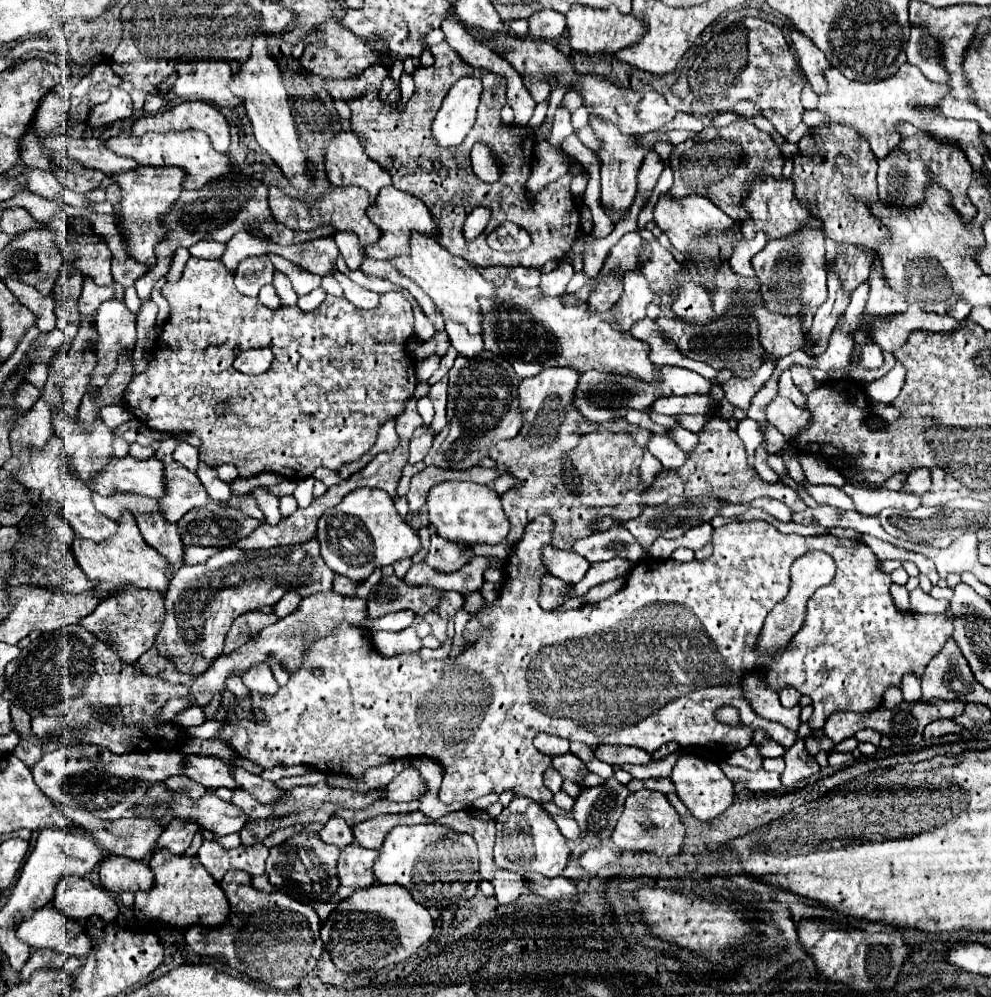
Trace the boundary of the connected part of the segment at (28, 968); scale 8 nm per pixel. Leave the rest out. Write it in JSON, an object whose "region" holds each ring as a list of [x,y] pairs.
{"region":[[[40,949],[40,951],[34,951],[30,955],[30,961],[24,965],[22,973],[20,973],[20,979],[26,981],[34,971],[38,969],[56,969],[56,967],[64,967],[64,961],[66,957],[62,957],[60,953],[56,951],[50,951],[50,949]]]}

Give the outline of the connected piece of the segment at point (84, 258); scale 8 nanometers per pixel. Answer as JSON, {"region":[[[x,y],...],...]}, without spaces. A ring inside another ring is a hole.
{"region":[[[74,235],[74,241],[70,243],[74,245],[74,251],[80,255],[80,259],[76,261],[76,267],[92,277],[92,281],[96,285],[112,285],[114,279],[112,279],[112,273],[110,273],[110,267],[112,267],[112,251],[108,249],[106,243],[94,239],[92,235],[88,237],[78,237]]]}

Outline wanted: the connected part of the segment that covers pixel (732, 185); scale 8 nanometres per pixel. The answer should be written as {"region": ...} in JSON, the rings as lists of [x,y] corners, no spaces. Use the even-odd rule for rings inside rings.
{"region":[[[738,119],[724,127],[722,133],[706,127],[696,133],[696,137],[674,145],[670,153],[670,167],[674,171],[674,185],[670,189],[672,197],[702,195],[718,205],[726,215],[736,217],[736,221],[744,221],[750,219],[750,213],[746,213],[742,201],[746,199],[746,193],[750,193],[754,177],[758,177],[758,173],[782,177],[784,155],[768,133],[750,125],[746,119]]]}

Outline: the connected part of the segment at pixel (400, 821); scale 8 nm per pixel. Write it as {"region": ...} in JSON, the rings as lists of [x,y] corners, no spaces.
{"region":[[[414,811],[414,813],[400,813],[400,815],[380,815],[374,819],[368,819],[356,827],[352,827],[354,831],[354,839],[356,843],[360,843],[366,849],[380,849],[382,841],[386,837],[386,833],[390,833],[390,829],[398,827],[398,825],[416,825],[416,823],[430,823],[432,819],[428,819],[424,813]]]}

